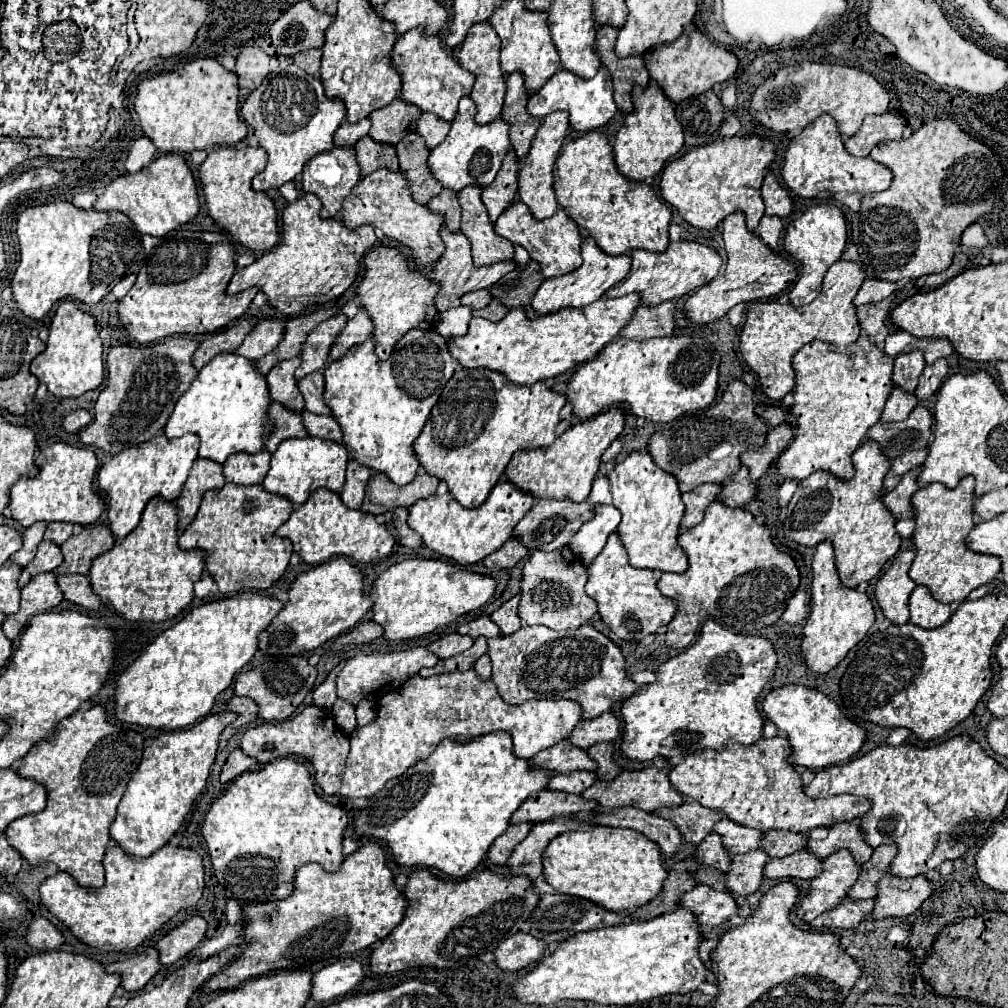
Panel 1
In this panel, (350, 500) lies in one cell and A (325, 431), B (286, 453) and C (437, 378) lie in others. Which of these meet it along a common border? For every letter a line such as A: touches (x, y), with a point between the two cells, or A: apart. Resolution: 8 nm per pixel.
A: apart
B: touches (345, 474)
C: touches (362, 464)

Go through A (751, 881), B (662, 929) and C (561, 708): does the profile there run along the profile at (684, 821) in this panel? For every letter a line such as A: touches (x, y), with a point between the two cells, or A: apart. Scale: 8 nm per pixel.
A: apart
B: apart
C: apart

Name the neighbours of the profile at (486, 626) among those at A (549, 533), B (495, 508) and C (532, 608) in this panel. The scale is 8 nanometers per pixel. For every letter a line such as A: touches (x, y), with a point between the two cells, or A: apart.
A: apart
B: apart
C: apart

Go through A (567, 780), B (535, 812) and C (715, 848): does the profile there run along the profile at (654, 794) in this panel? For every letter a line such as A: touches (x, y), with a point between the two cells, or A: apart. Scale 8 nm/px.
A: touches (589, 787)
B: touches (589, 800)
C: apart

